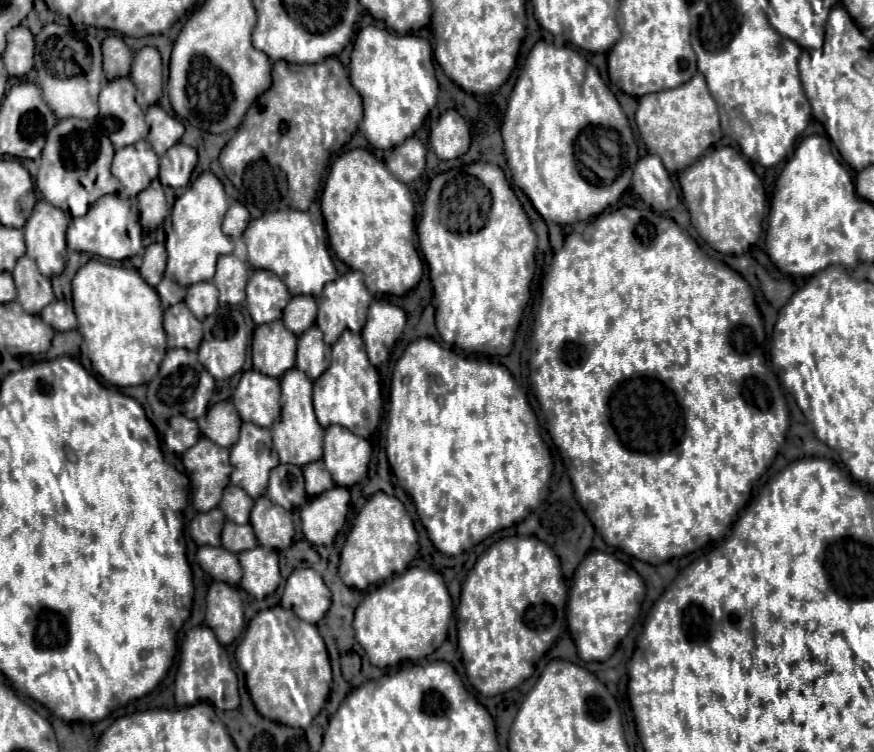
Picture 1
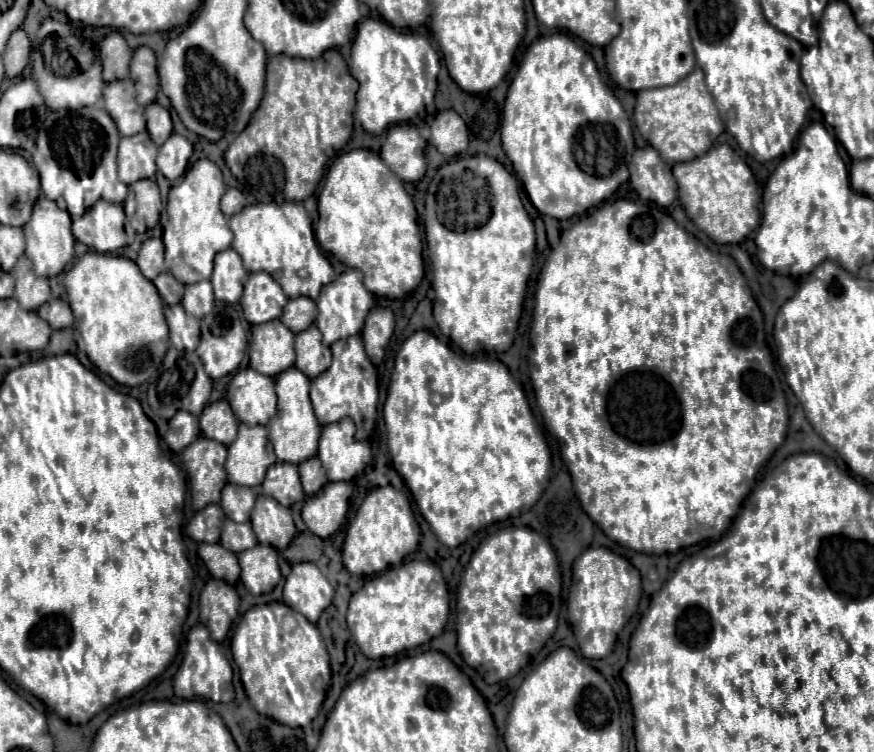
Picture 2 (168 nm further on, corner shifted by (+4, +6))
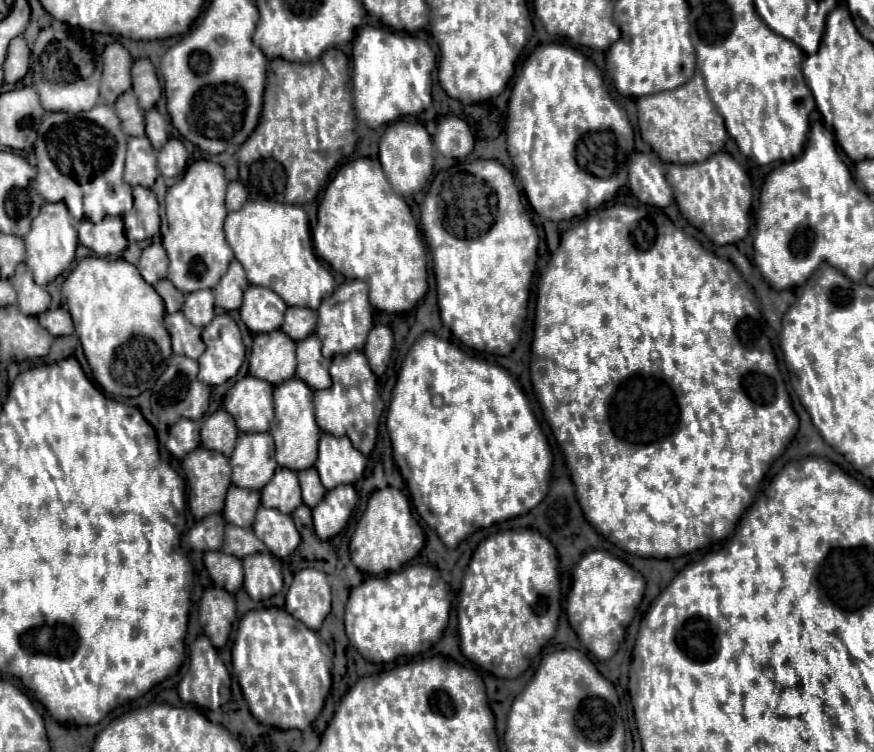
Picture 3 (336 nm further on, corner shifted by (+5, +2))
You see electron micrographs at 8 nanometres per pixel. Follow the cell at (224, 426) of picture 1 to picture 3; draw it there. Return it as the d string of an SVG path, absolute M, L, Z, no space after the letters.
M223 408L207 416L201 424L201 444L209 450L221 452L225 456L231 454L237 440L237 426L231 414L227 414Z

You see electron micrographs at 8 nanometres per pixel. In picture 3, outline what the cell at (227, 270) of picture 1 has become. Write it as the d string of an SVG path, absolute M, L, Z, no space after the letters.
M233 260L227 268L227 272L221 276L219 284L213 288L215 292L215 304L223 310L237 310L243 302L243 292L247 290L249 282L245 278L243 266L239 266L237 260Z

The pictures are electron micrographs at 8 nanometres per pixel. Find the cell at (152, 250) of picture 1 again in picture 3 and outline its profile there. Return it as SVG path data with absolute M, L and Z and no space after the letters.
M149 244L137 264L137 270L141 272L143 280L149 284L155 284L157 280L167 276L167 254L161 244Z

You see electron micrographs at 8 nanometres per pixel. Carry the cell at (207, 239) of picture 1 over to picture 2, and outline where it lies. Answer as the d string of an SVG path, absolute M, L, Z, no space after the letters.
M202 158L192 164L184 180L170 188L168 194L168 226L164 228L166 268L182 284L196 284L212 276L214 256L220 250L228 250L232 244L232 230L228 230L228 218L220 210L220 198L226 192L226 184L220 168Z

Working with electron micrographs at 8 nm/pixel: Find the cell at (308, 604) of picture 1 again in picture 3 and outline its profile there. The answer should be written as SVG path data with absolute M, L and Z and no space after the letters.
M315 568L297 572L285 594L285 610L307 628L319 630L325 616L331 612L331 588L325 572Z

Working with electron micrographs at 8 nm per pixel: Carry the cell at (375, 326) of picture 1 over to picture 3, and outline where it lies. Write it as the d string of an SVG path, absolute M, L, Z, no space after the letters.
M377 324L371 328L371 334L367 338L367 346L363 348L363 354L369 360L371 370L377 376L385 374L385 368L389 364L391 358L391 350L393 350L393 332L389 326Z

